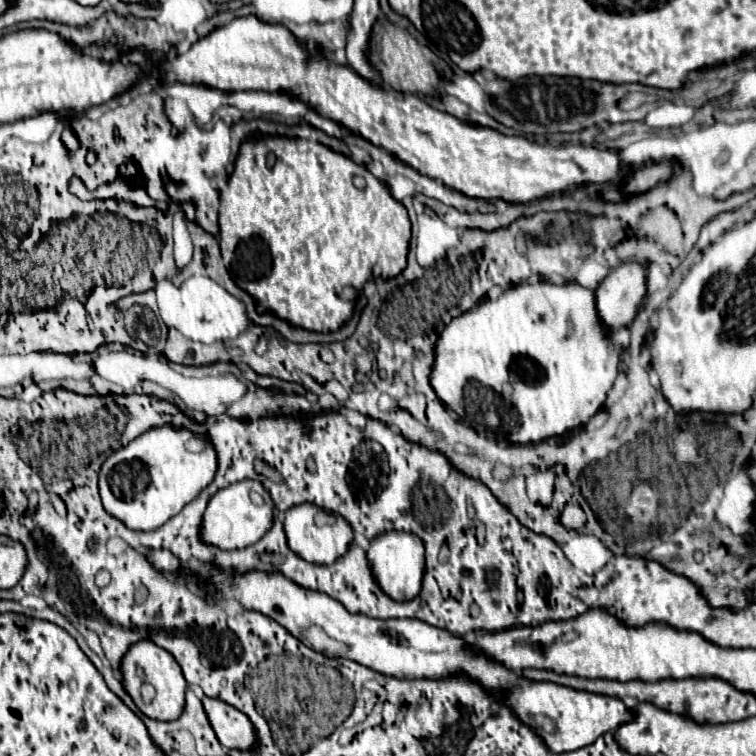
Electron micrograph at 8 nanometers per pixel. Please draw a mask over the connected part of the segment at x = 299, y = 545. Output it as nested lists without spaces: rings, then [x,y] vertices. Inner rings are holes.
[[[304,503],[288,509],[284,517],[284,531],[288,537],[290,549],[296,551],[302,559],[318,565],[330,565],[334,563],[334,559],[340,559],[342,555],[346,555],[354,539],[354,531],[346,523],[346,519],[342,519],[342,515],[314,507],[312,503]]]

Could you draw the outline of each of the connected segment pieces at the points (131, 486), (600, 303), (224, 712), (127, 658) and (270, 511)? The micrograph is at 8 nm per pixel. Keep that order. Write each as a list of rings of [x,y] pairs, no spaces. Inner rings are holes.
[[[152,427],[120,451],[114,451],[100,469],[100,497],[104,509],[134,531],[152,531],[162,527],[186,503],[190,503],[218,471],[214,449],[194,455],[186,449],[190,431],[176,427]]]
[[[626,261],[596,287],[596,309],[610,333],[636,319],[638,307],[646,297],[646,281],[646,267],[640,261]]]
[[[202,697],[200,699],[206,711],[206,717],[210,719],[210,725],[216,733],[216,739],[220,741],[222,747],[228,749],[244,749],[244,745],[238,745],[238,735],[244,733],[244,737],[254,739],[254,727],[250,721],[244,721],[244,725],[248,723],[248,729],[238,727],[238,709],[234,709],[228,703],[222,703],[220,699],[210,699],[210,697]]]
[[[138,641],[134,643],[134,647],[130,647],[130,651],[124,655],[122,665],[120,665],[120,675],[122,675],[122,685],[126,689],[126,693],[132,697],[132,701],[136,703],[136,707],[150,719],[156,721],[172,721],[178,719],[182,709],[184,709],[184,691],[186,691],[186,679],[182,675],[180,665],[176,663],[176,659],[162,647],[158,647],[152,641]],[[148,681],[156,687],[156,699],[150,705],[144,705],[140,699],[140,685]]]
[[[244,479],[220,489],[208,503],[202,519],[202,539],[220,549],[240,549],[256,543],[274,523],[274,501],[262,483]]]

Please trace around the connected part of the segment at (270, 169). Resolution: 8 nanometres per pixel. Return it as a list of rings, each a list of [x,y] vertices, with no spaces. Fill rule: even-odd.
[[[256,133],[242,143],[234,173],[220,195],[220,249],[232,279],[256,297],[260,313],[272,311],[308,331],[336,331],[354,313],[354,303],[344,301],[338,293],[346,287],[360,293],[368,279],[396,277],[406,267],[408,245],[406,207],[364,165],[312,139]],[[358,175],[366,179],[362,189],[354,185]]]

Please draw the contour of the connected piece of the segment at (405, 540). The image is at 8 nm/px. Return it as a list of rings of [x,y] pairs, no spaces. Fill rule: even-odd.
[[[388,531],[376,537],[368,549],[368,561],[378,579],[378,585],[394,601],[416,599],[422,591],[422,575],[426,573],[426,551],[422,539],[404,531]]]

